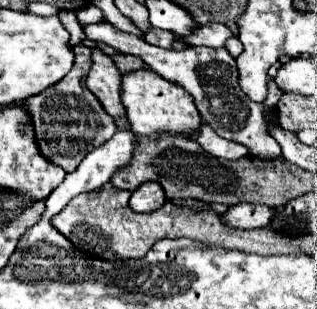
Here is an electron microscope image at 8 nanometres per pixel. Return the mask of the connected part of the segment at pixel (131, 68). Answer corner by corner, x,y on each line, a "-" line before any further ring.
117,54
117,56
113,58
113,62
115,62
115,66
117,66
123,74
135,72
135,70
139,70
141,66
145,66
145,64
141,62
141,58
137,58
137,56
129,56
129,54

